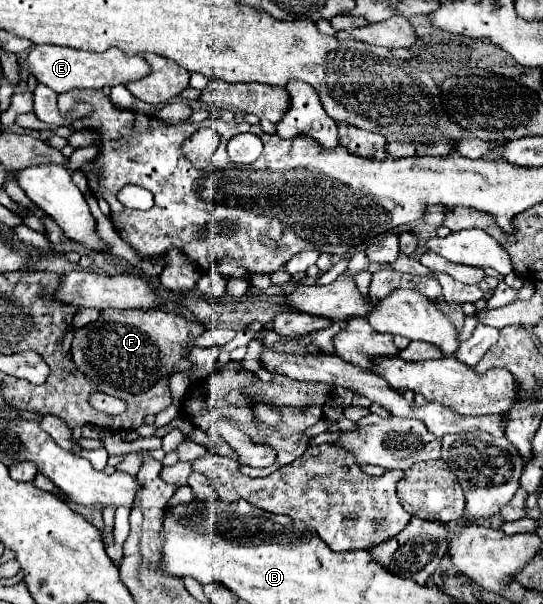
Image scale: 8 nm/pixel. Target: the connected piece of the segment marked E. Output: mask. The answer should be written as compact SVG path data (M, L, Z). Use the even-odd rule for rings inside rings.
M35 44L31 46L21 66L31 76L35 76L37 82L49 86L57 94L73 88L103 88L103 86L127 84L131 80L139 80L149 74L149 66L143 60L143 56L127 56L117 48L109 48L105 52L87 52L87 50L65 48L65 46Z

